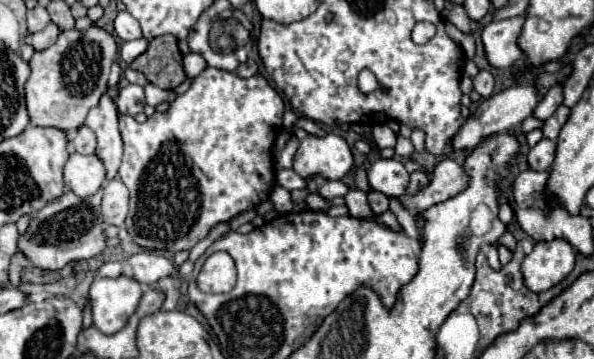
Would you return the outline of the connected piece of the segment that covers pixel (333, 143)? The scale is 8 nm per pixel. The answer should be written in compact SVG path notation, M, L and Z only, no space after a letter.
M328 133L324 137L308 135L304 141L300 141L293 170L304 179L342 179L352 165L352 151L346 139L336 133Z

